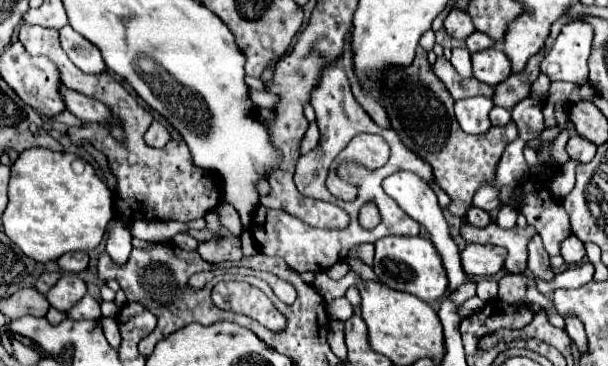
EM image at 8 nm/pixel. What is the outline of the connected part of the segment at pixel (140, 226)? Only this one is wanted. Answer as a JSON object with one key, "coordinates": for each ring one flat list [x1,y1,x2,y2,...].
{"coordinates":[[203,218,190,221,188,223,180,223,171,221,169,223,163,221,134,221,131,226,131,234,133,237,144,241,151,242,167,242,171,241,173,237,180,232,187,232,188,230,203,230,206,222]]}

